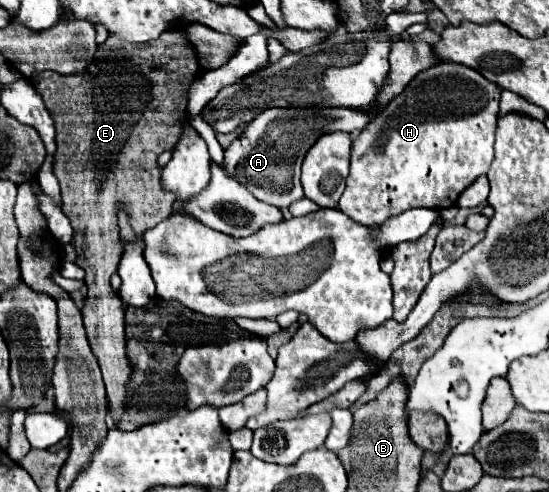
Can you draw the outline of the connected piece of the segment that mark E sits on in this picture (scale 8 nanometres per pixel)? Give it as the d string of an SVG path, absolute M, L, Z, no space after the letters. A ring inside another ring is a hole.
M174 30L162 32L162 36L158 36L158 40L166 40L166 38L172 38L172 42L158 42L154 48L154 40L146 44L126 44L122 38L116 38L114 34L110 34L106 42L98 46L94 60L86 68L86 72L62 76L58 72L48 70L30 78L30 82L44 98L56 122L54 174L62 190L62 208L66 208L66 216L74 220L74 232L78 232L78 236L74 236L74 246L78 252L76 264L84 268L86 272L84 282L88 288L84 298L82 318L84 318L84 328L86 328L90 348L102 370L108 408L112 412L114 424L120 422L120 416L126 410L126 384L132 374L132 364L126 354L122 300L112 292L112 286L110 286L110 276L116 272L120 256L122 256L116 210L118 210L118 204L126 208L130 216L130 224L138 240L146 228L162 222L164 218L172 214L176 194L166 192L162 186L162 168L158 166L158 156L164 150L172 150L182 132L182 120L184 120L184 112L188 104L188 90L196 78L196 52L192 44L186 40L182 32L174 32Z

